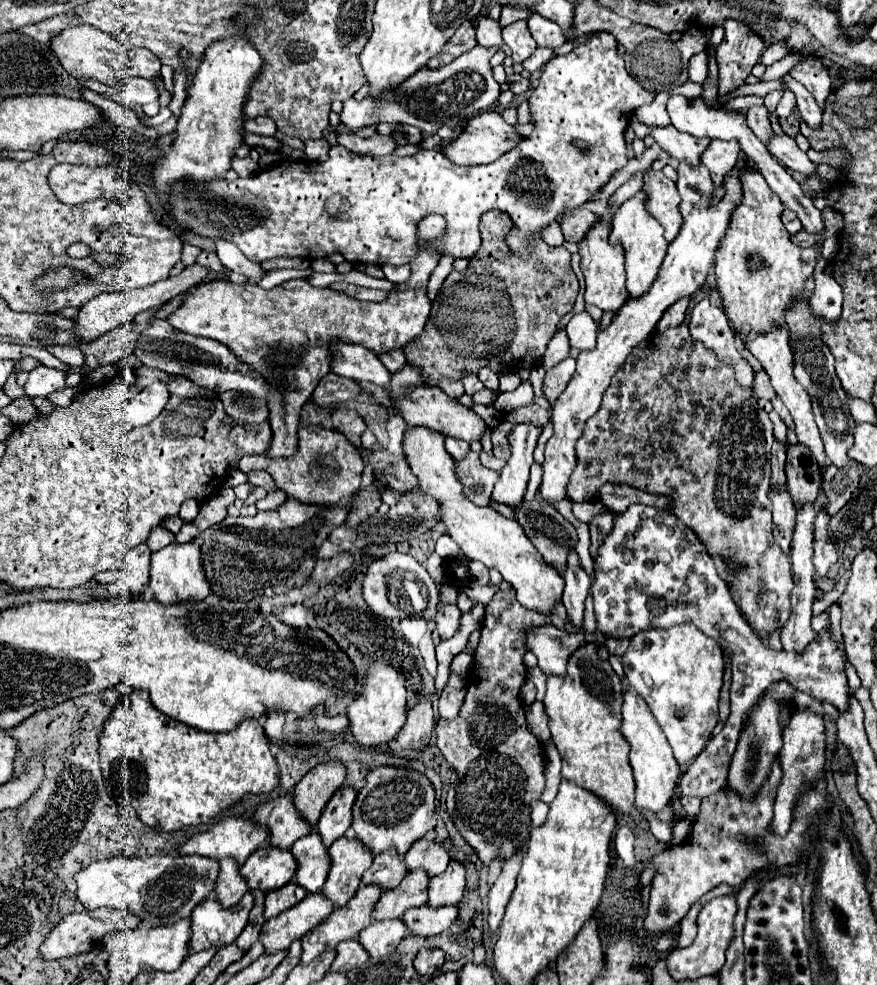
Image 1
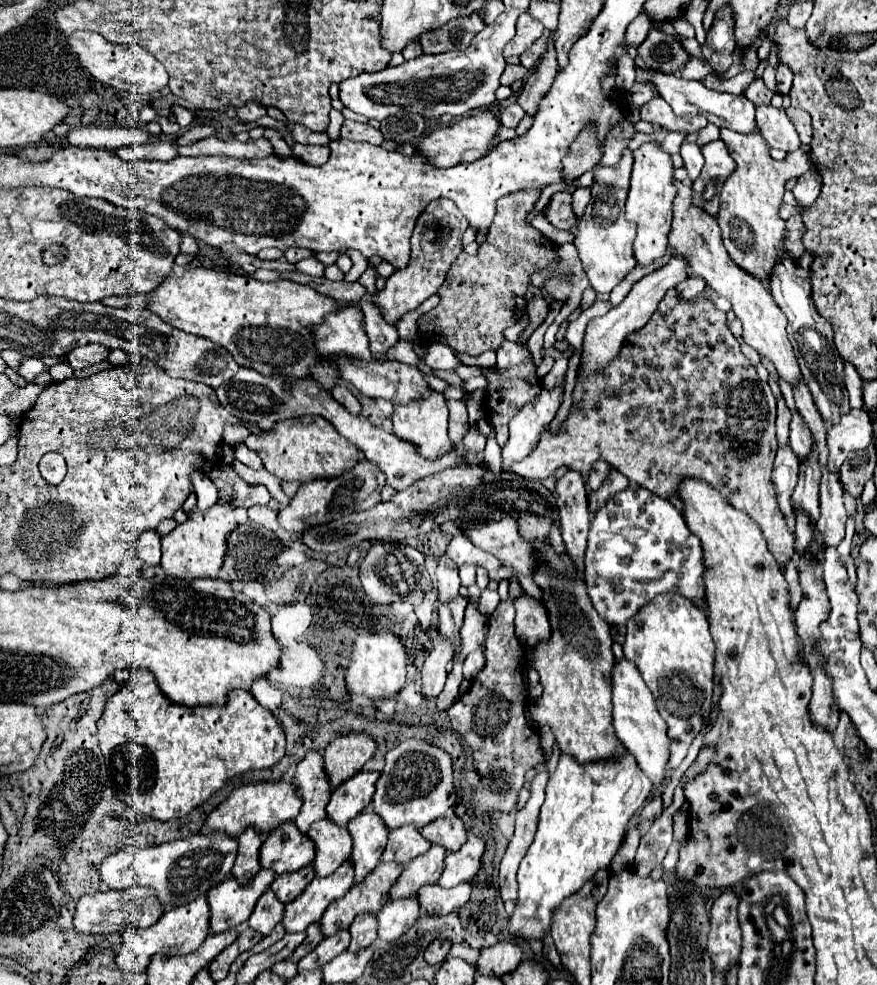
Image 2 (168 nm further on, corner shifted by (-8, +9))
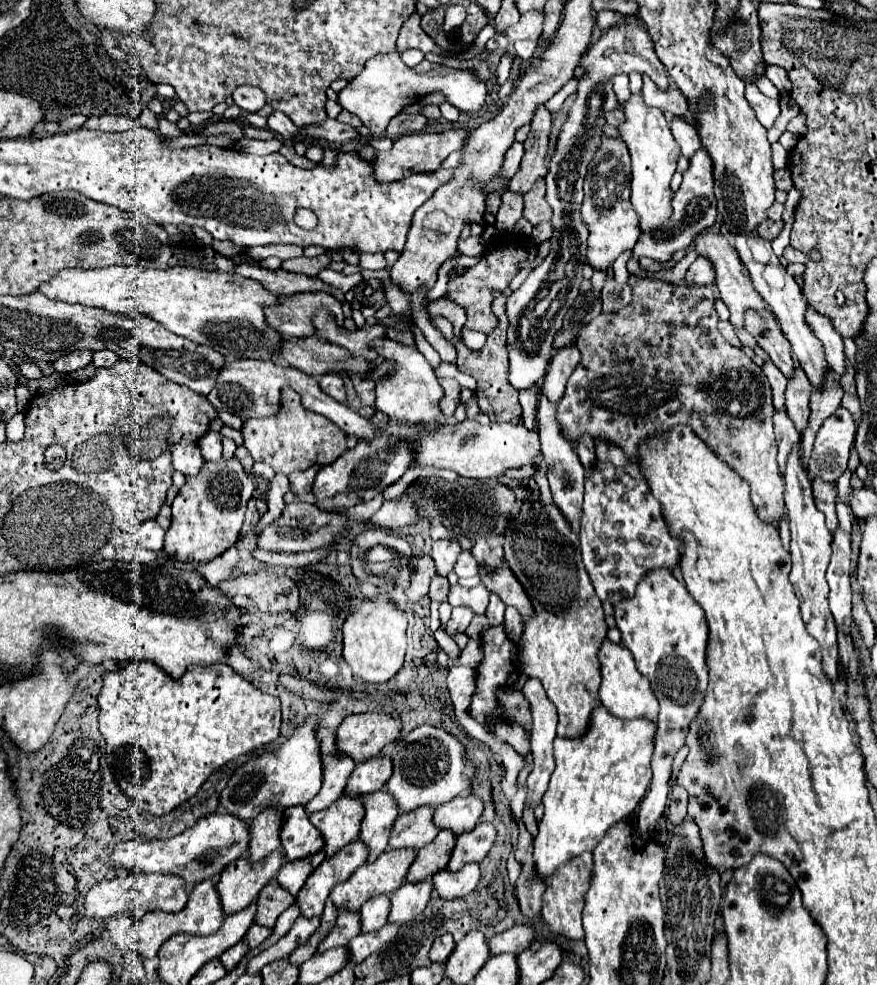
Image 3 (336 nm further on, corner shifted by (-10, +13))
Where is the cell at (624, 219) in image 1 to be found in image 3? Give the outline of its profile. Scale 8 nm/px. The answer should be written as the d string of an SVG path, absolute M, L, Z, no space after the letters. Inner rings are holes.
M631 93L631 97L625 103L621 103L621 111L625 115L625 121L617 127L617 131L619 137L627 143L633 165L631 203L641 217L641 231L651 231L671 217L673 191L669 189L669 183L677 167L679 145L671 135L663 111L659 111L657 107L647 107L641 95Z

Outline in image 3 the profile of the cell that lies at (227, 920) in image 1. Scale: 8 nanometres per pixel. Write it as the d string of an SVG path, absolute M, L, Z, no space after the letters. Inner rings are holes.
M279 849L263 859L263 863L247 863L247 857L241 857L235 859L231 867L225 867L217 883L225 915L233 915L251 905L261 887L265 887L279 873L283 863L285 855L283 849Z

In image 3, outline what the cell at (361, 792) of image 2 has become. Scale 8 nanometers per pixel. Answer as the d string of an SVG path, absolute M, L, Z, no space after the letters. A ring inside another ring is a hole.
M379 755L375 759L363 761L353 769L345 795L375 793L375 791L383 789L383 785L391 777L391 773L393 773L393 765L391 765L391 759L387 759L387 757Z

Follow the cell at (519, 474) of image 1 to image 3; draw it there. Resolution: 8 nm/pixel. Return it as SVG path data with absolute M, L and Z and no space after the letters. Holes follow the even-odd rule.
M567 345L553 355L543 383L543 395L547 395L551 403L557 403L563 397L567 379L571 377L571 371L575 371L575 367L579 365L579 359L581 355L575 345Z

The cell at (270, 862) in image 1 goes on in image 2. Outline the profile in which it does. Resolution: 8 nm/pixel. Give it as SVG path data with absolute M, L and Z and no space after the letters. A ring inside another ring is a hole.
M293 821L283 823L269 833L261 845L259 863L263 869L273 869L277 875L293 873L311 865L315 859L315 845L307 835L301 835Z

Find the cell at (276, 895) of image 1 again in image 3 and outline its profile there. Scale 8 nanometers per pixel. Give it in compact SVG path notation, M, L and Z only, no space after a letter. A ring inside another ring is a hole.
M319 851L315 855L309 855L307 859L297 859L295 863L285 863L277 875L277 881L283 889L287 889L293 897L303 887L305 879L319 867L319 863L325 859L325 851Z

